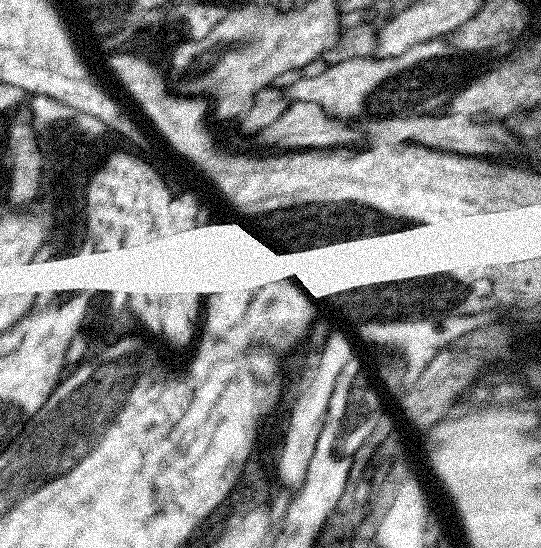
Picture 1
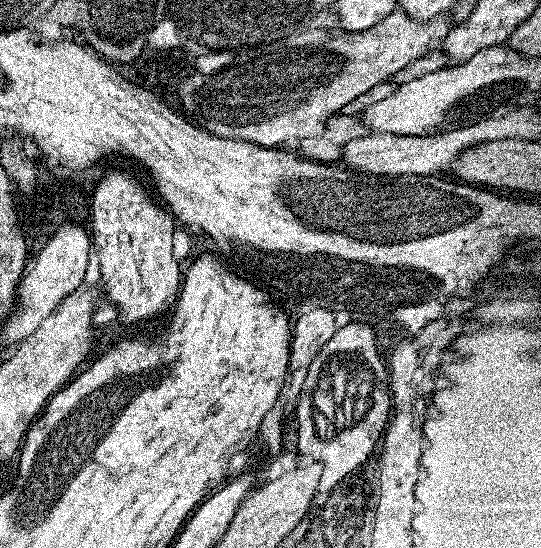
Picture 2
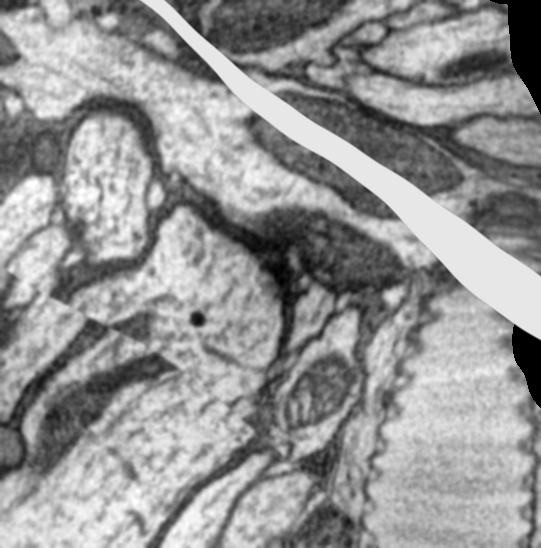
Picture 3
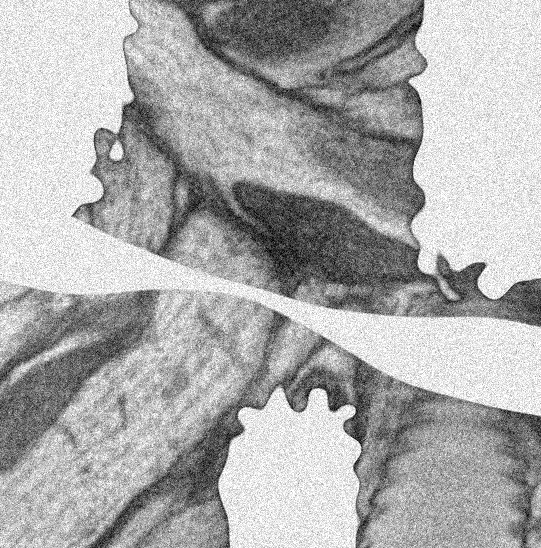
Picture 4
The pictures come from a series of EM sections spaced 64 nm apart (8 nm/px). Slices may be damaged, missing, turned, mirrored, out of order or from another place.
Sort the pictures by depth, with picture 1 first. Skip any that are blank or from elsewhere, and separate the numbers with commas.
1, 4, 2, 3

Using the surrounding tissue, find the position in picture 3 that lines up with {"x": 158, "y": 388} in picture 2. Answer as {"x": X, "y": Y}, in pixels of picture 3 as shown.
{"x": 158, "y": 378}

